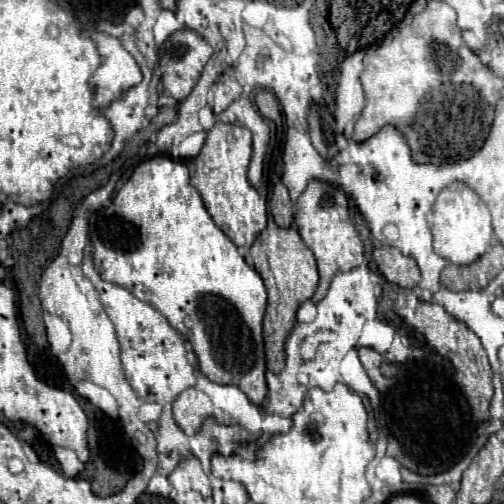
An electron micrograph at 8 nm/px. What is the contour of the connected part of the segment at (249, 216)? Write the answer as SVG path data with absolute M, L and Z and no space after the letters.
M216 123L196 159L196 173L190 183L200 193L212 221L232 239L236 247L250 247L266 227L266 197L248 181L248 165L252 159L252 133L232 123Z

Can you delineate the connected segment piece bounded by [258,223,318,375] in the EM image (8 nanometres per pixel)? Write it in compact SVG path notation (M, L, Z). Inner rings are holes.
M270 223L270 227L260 237L258 245L260 245L262 253L266 253L264 255L266 269L270 271L270 273L260 271L267 289L266 315L264 315L266 367L278 375L286 365L284 343L296 325L296 311L304 301L312 299L312 295L318 287L318 271L316 271L314 255L310 253L308 247L304 247L302 237L298 235L298 229L294 225L288 229L282 229L282 227Z

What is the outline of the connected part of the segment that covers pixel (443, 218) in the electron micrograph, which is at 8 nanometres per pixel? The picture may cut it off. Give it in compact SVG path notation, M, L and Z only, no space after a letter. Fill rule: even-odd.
M452 183L440 191L432 209L432 237L434 249L440 257L456 265L476 261L492 243L492 217L486 203L466 183Z

